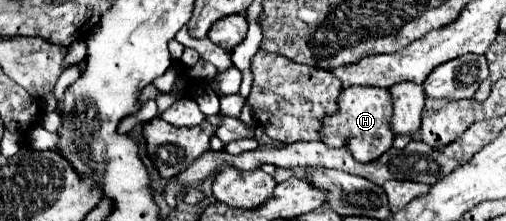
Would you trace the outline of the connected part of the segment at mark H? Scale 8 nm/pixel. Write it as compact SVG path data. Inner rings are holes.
M352 85L342 91L338 99L338 111L334 115L328 115L322 125L322 141L330 147L348 147L354 159L360 163L368 163L372 159L378 159L384 151L388 151L394 143L394 133L390 129L394 105L392 95L388 89L378 87L358 87Z

